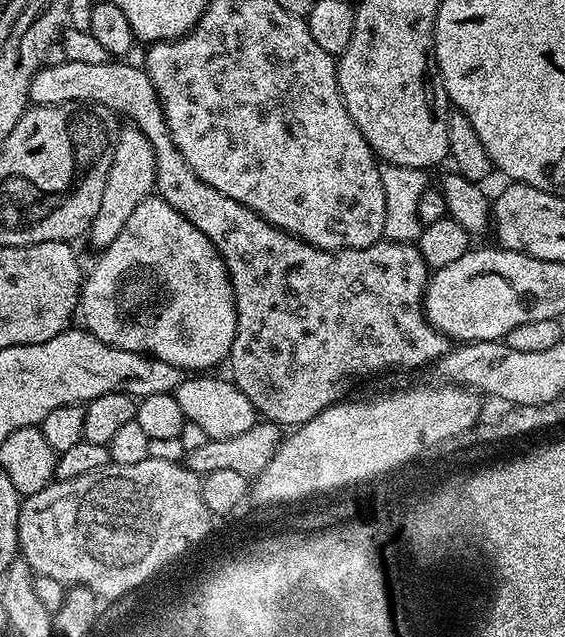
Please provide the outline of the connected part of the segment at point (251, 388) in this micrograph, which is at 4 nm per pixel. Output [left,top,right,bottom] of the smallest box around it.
[29,59,449,427]

